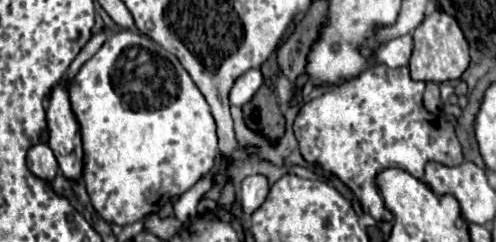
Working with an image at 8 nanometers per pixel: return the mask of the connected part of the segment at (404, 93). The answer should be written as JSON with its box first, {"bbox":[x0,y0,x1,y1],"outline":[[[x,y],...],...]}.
{"bbox":[294,65,464,221],"outline":[[[376,65],[308,101],[294,121],[302,157],[308,163],[320,163],[324,171],[344,181],[362,203],[364,213],[376,221],[394,219],[376,187],[376,173],[398,167],[412,177],[422,177],[424,165],[430,161],[444,167],[454,167],[464,161],[454,125],[444,119],[444,113],[434,115],[424,109],[424,87],[424,81],[410,77],[408,67],[392,69],[388,65]]]}

